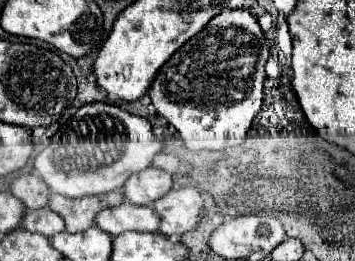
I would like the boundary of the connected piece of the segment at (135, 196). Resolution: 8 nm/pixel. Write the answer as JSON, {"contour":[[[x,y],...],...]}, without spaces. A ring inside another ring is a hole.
{"contour":[[[150,166],[148,170],[142,170],[138,174],[132,174],[128,182],[124,184],[122,194],[132,202],[132,204],[142,204],[142,206],[152,206],[158,198],[168,194],[172,190],[172,174],[166,170]]]}

